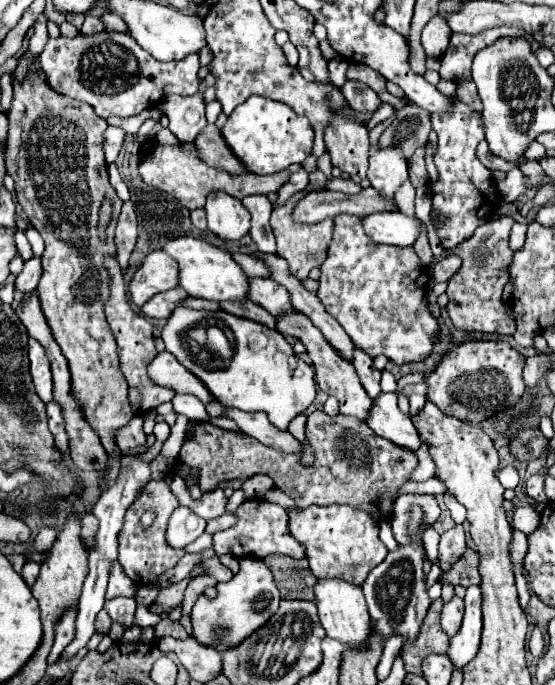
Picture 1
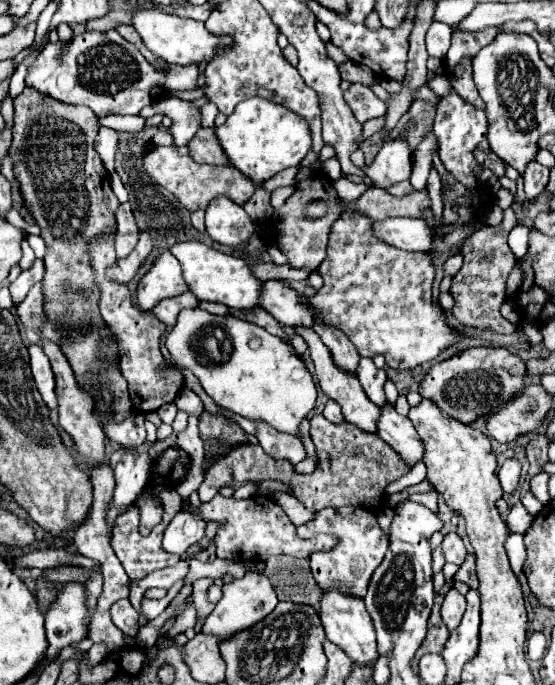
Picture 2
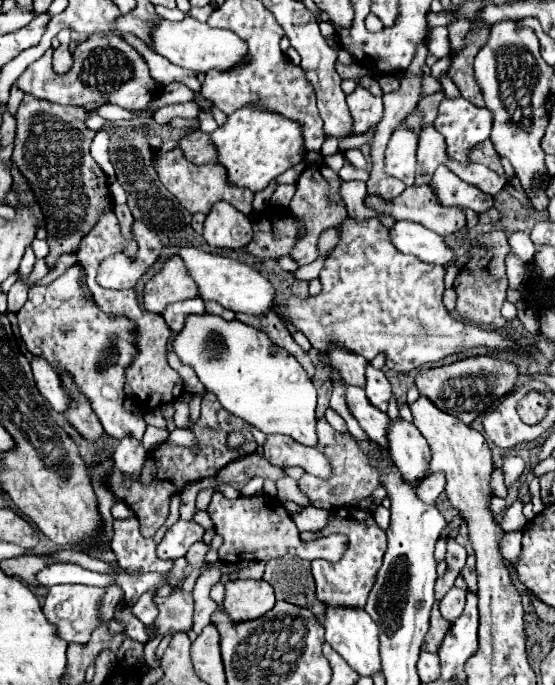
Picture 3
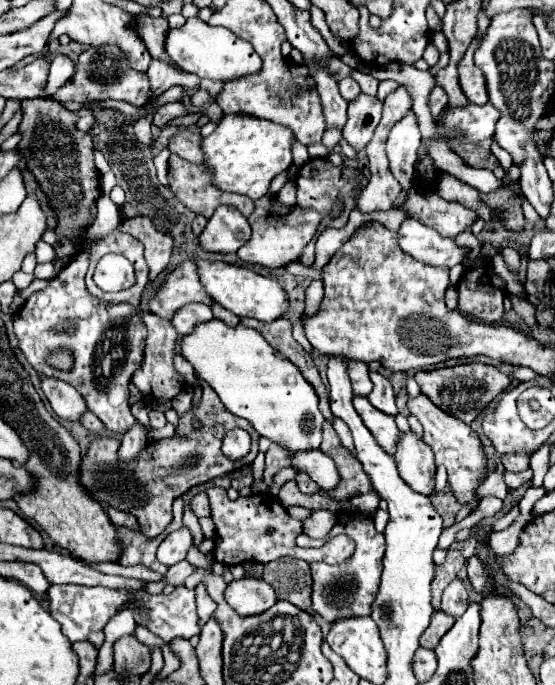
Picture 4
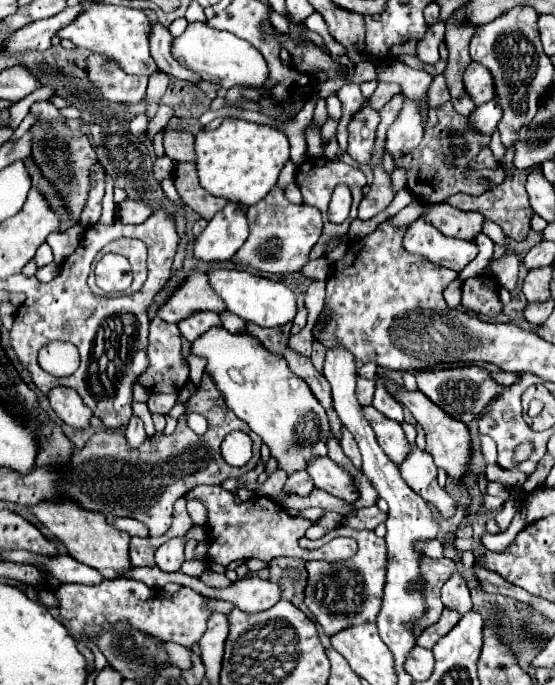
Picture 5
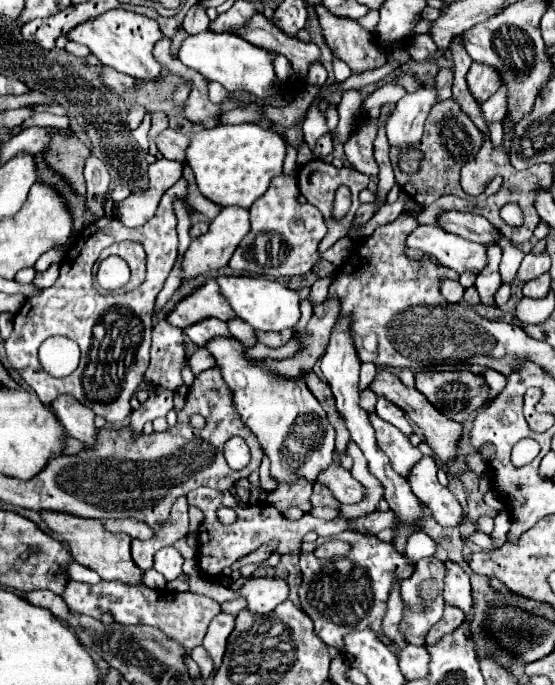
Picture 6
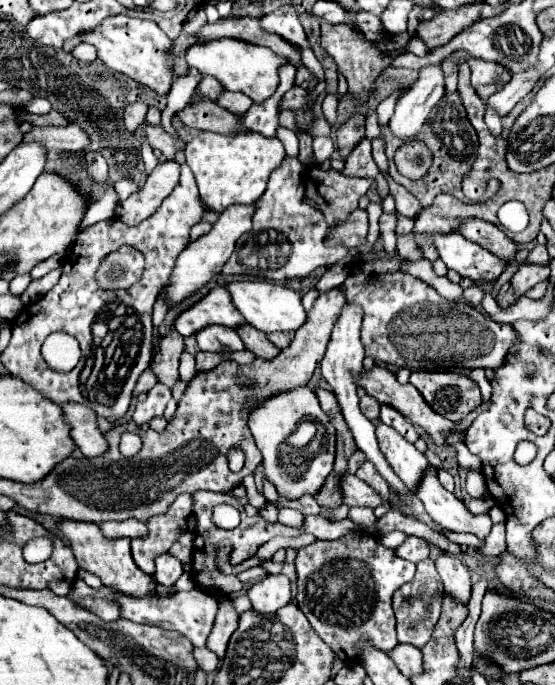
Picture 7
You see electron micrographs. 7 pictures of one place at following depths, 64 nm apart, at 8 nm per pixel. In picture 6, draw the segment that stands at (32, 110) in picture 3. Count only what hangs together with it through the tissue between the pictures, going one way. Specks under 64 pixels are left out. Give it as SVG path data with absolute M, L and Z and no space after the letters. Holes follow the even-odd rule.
M52 136L52 144L44 150L46 162L68 178L68 182L74 186L76 192L86 192L86 182L82 176L84 170L84 158L90 156L90 150L78 140L78 136L72 136L64 140L62 136Z

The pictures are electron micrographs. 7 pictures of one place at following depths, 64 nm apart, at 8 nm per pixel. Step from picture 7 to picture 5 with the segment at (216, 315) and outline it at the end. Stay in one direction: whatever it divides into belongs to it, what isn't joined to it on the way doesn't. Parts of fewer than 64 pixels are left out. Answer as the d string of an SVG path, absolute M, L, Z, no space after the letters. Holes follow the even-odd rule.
M194 270L194 274L158 310L158 316L166 322L178 324L180 320L184 320L184 316L192 316L192 312L204 312L204 310L222 314L226 308L224 302L218 300L216 292L212 292L208 276L200 270Z

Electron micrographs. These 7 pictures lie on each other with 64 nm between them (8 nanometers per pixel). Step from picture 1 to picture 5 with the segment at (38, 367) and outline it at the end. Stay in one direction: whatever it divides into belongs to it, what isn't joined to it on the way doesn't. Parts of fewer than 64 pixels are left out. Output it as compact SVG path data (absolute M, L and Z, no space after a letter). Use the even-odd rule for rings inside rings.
M58 386L54 390L50 390L50 406L56 412L56 416L66 422L68 426L76 428L76 430L84 430L90 426L90 418L92 418L92 410L88 410L84 406L84 402L80 400L80 396L72 390L72 388L64 388Z

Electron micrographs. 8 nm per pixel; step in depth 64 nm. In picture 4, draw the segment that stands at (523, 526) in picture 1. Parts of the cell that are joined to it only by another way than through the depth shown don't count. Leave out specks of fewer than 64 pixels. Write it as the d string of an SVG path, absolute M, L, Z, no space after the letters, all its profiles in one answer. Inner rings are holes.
M518 506L516 508L512 508L508 514L504 514L504 516L498 516L496 520L494 520L494 524L492 524L492 530L504 530L504 528L508 528L514 520L518 518Z

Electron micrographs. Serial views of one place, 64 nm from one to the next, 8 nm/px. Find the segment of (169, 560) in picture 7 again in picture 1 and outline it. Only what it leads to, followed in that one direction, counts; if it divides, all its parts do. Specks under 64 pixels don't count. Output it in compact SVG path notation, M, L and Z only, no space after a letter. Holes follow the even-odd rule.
M180 506L174 510L168 522L166 540L172 548L186 548L190 542L194 542L206 528L206 520L196 516L192 510Z

